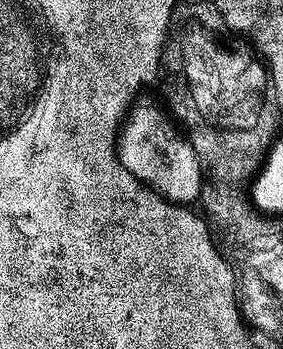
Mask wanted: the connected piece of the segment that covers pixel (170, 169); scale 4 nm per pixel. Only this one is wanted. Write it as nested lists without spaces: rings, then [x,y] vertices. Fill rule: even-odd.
[[[141,108],[135,112],[133,125],[119,140],[122,165],[172,204],[196,205],[201,198],[201,170],[191,142],[165,112],[166,117],[157,108]]]

